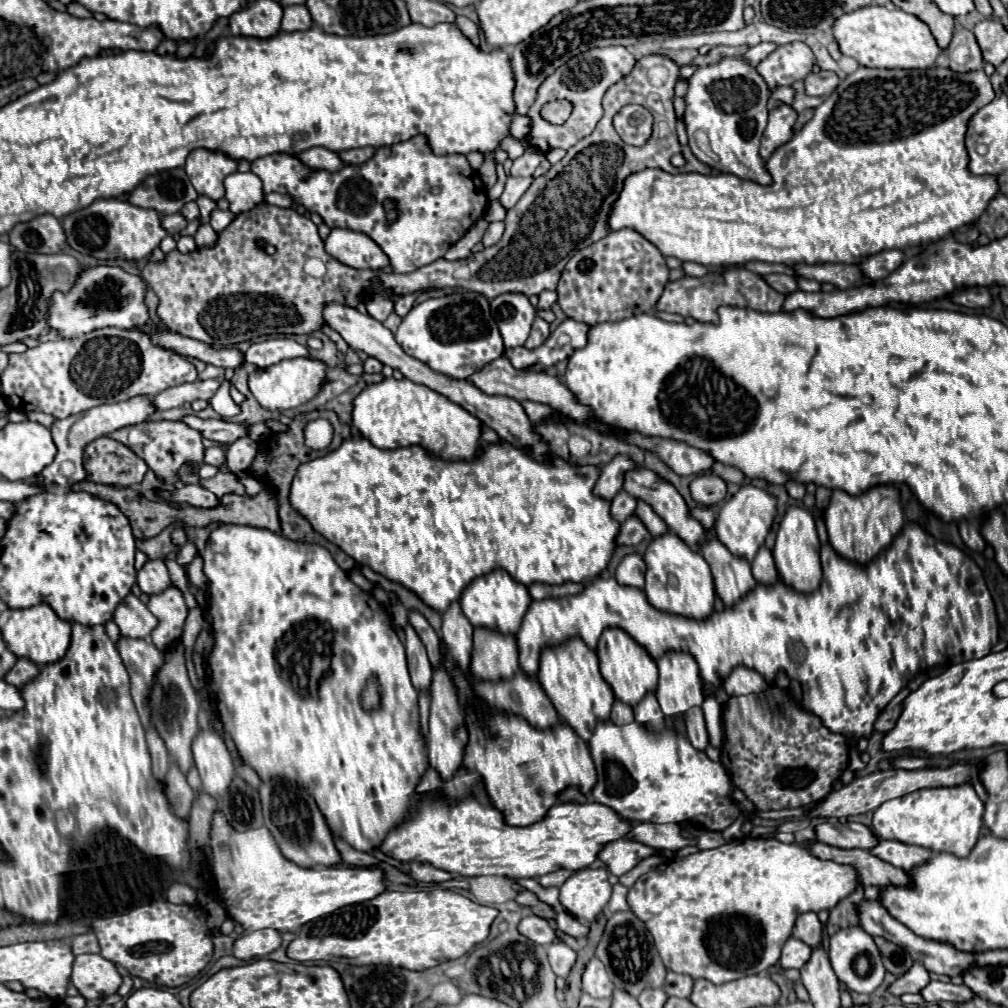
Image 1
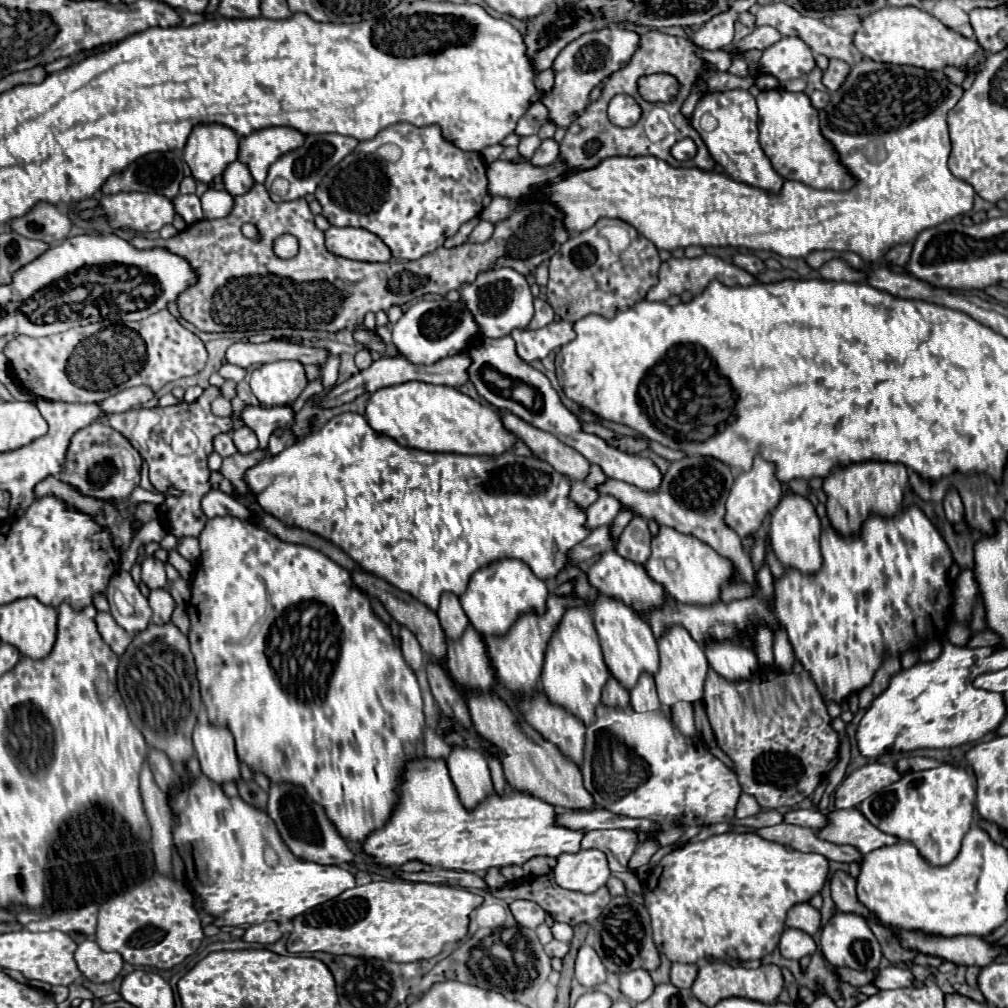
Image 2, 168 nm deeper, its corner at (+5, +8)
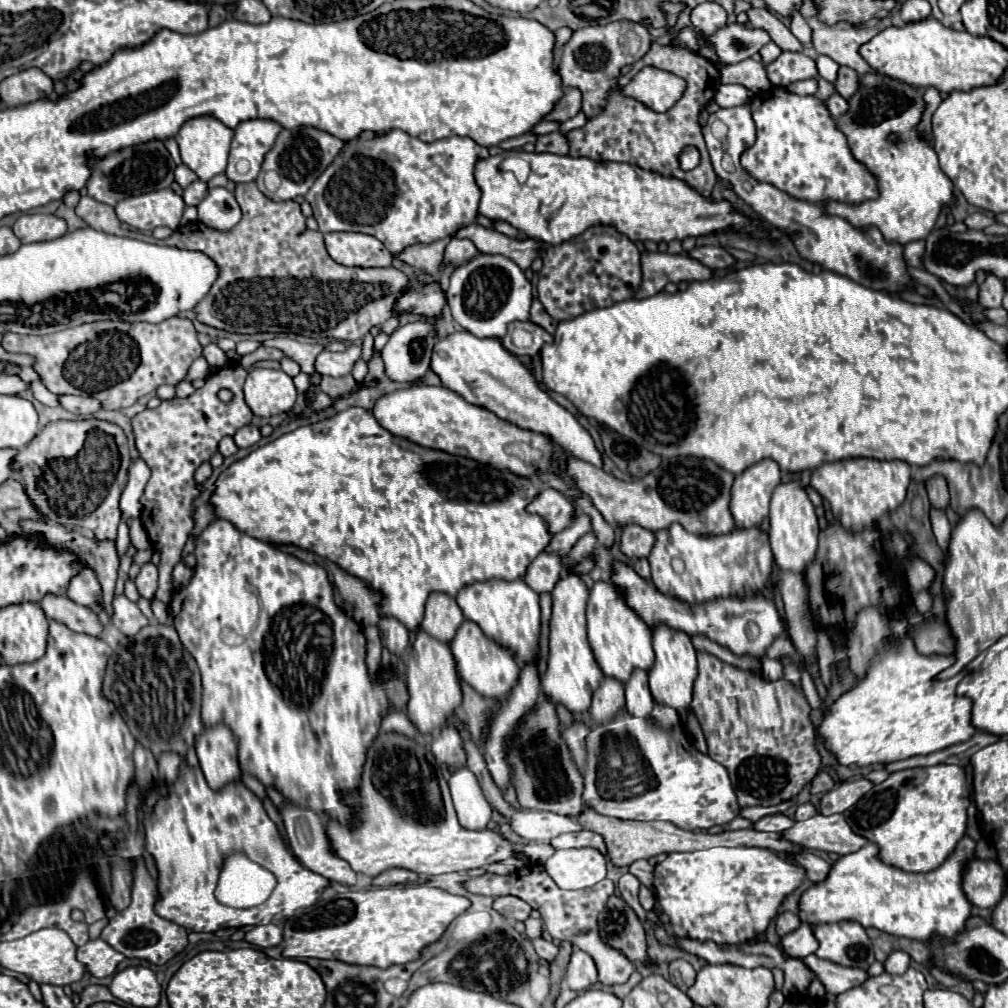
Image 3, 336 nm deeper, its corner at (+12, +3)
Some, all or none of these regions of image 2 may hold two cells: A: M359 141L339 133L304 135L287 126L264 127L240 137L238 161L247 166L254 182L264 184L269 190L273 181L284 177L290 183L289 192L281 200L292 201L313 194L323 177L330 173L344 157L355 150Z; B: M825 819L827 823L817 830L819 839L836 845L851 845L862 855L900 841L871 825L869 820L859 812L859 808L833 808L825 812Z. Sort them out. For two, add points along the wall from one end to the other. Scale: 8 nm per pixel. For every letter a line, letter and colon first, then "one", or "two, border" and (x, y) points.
A: two, border (304, 135), (303, 141), (299, 146), (284, 152), (267, 169), (264, 183)
B: one

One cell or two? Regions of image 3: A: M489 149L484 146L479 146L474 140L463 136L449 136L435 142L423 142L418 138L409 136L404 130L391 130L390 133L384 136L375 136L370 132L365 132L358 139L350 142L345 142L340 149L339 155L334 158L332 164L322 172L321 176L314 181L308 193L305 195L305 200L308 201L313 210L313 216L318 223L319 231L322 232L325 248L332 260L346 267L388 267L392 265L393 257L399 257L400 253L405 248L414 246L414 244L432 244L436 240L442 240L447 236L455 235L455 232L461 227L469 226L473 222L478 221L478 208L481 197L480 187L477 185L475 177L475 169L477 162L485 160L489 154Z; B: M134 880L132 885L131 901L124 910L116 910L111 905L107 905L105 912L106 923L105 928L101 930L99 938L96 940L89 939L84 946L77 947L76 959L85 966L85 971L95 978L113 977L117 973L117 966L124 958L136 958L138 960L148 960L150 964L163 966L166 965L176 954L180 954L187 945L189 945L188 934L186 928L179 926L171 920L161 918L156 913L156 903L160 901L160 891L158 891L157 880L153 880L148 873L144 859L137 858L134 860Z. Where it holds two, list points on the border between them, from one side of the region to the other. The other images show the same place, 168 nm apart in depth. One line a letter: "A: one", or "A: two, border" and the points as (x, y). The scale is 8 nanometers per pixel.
A: two, border (323, 235), (326, 232), (338, 230), (368, 233), (373, 235), (392, 257)
B: two, border (99, 938), (102, 938), (111, 947), (125, 956)

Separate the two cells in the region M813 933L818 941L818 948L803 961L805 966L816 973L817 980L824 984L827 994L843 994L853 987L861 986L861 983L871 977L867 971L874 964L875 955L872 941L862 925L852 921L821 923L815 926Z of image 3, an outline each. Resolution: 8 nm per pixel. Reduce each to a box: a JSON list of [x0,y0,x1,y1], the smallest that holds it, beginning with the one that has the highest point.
[[813,922,875,971],[803,953,871,995]]

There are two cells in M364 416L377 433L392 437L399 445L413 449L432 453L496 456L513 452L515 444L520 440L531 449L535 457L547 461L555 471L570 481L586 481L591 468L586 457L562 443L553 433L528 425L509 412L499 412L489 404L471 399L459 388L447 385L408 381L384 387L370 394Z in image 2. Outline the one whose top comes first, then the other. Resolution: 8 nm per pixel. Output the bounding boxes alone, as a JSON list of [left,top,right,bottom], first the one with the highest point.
[[364,381,518,456],[501,411,591,481]]

